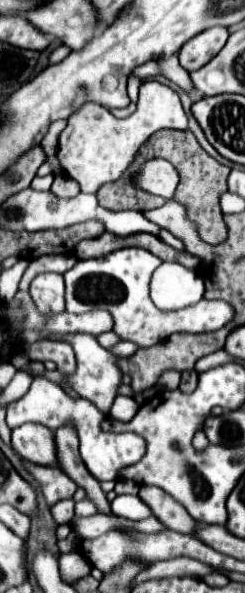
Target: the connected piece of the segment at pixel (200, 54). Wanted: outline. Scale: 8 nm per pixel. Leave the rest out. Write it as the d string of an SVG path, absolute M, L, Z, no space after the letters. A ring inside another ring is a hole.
M213 27L195 35L179 51L181 67L187 69L189 73L201 69L223 49L227 37L229 37L229 31L225 27Z

